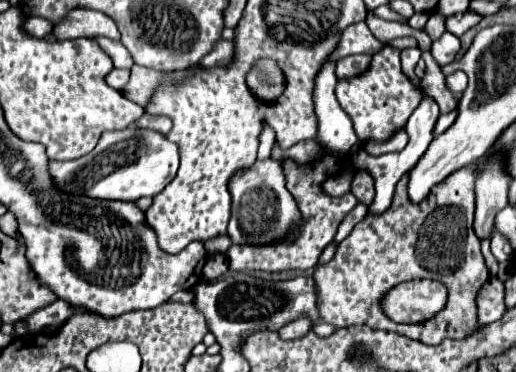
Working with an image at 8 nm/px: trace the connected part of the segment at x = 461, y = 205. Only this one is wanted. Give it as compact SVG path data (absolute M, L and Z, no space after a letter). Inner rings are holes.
M472 164L466 168L460 168L456 174L448 176L444 182L434 186L432 194L420 204L408 202L408 194L406 194L408 180L406 178L408 174L398 182L392 206L386 212L368 214L362 222L354 226L350 236L338 244L338 252L334 254L334 258L326 264L316 266L314 280L316 280L316 288L320 292L320 302L322 302L320 304L322 322L328 322L336 328L366 324L366 326L374 326L380 330L398 332L412 340L420 340L428 346L436 346L444 338L466 338L480 328L476 296L480 288L490 280L490 270L486 268L482 252L480 252L480 240L476 238L476 234L472 234L472 222L474 222L474 182L472 178L476 178ZM410 278L440 280L448 286L448 292L450 292L448 306L440 314L436 314L436 318L424 324L396 324L382 310L384 294L392 290L396 284L406 282Z

